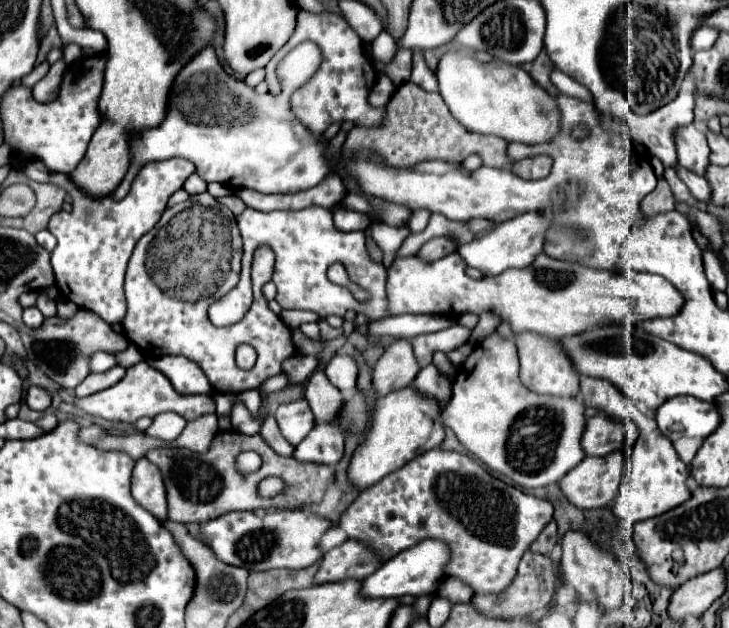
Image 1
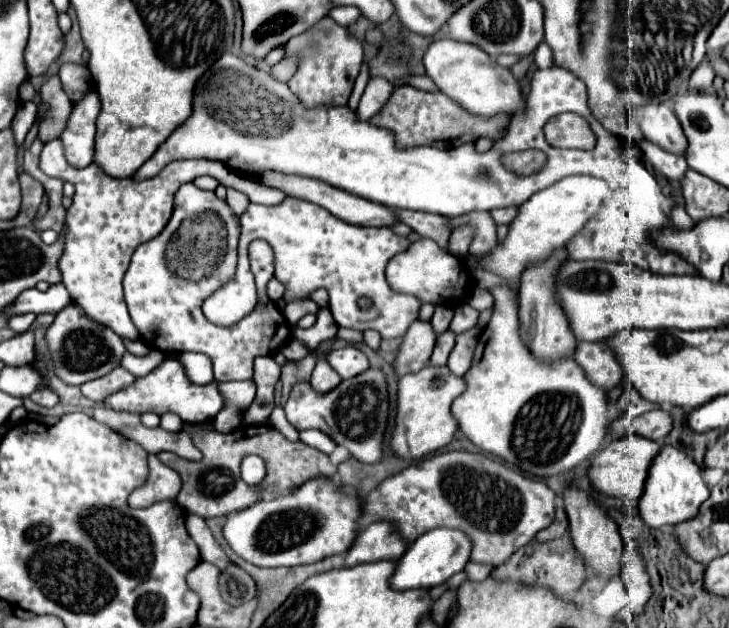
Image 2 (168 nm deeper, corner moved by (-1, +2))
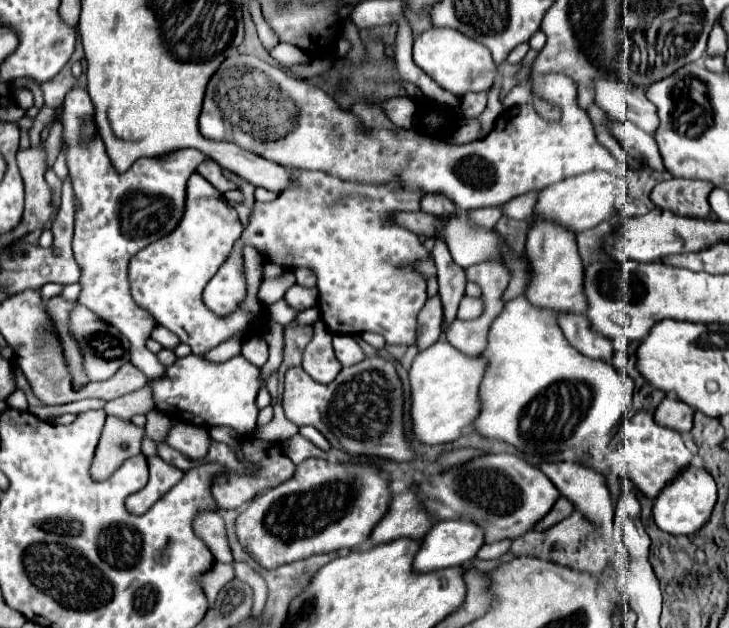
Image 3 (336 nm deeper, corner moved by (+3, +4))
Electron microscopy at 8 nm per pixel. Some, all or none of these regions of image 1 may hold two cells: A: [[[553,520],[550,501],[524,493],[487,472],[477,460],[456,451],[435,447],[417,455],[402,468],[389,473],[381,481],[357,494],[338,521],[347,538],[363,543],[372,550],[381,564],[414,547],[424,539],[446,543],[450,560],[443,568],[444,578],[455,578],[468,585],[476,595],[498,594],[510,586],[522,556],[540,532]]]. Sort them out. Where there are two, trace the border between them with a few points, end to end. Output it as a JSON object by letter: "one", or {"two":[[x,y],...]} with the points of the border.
{"A":"one"}

